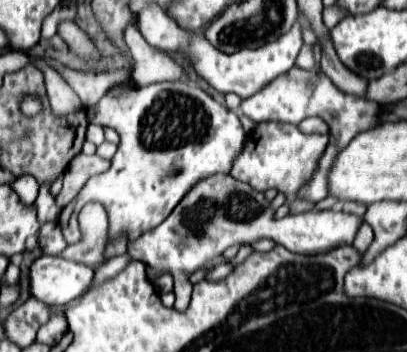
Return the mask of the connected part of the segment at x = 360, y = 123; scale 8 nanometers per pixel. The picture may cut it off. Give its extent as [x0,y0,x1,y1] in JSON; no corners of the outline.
[240,65,382,201]

